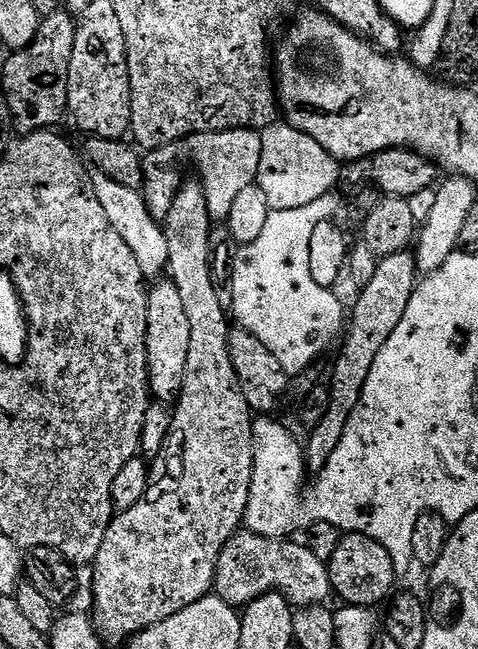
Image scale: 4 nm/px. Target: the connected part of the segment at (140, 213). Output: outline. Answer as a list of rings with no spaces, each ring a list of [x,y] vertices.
[[[97,171],[92,176],[92,185],[98,194],[98,200],[102,202],[102,210],[106,210],[106,218],[110,218],[110,226],[114,226],[114,230],[122,234],[122,242],[126,242],[134,258],[138,258],[138,266],[142,266],[142,274],[146,278],[163,277],[169,271],[170,246],[166,242],[161,221],[155,220],[146,206],[143,191],[124,186],[122,182],[116,182],[102,171]]]

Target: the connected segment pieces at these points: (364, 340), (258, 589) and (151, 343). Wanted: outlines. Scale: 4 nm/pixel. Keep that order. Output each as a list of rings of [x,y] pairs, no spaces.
[[[405,250],[383,257],[379,261],[374,278],[359,289],[360,297],[357,298],[356,305],[350,308],[350,319],[342,336],[344,345],[330,368],[332,397],[323,416],[319,417],[317,424],[320,425],[309,434],[308,444],[306,440],[306,468],[309,473],[319,474],[328,464],[330,454],[334,454],[338,442],[342,442],[342,434],[362,398],[366,378],[370,378],[370,370],[374,362],[378,362],[378,354],[382,354],[386,342],[390,342],[390,334],[398,330],[398,322],[402,322],[402,314],[406,314],[406,306],[417,283],[416,257],[411,251]]]
[[[249,530],[236,532],[227,542],[218,558],[216,567],[216,583],[214,585],[215,595],[233,606],[247,606],[251,600],[265,596],[267,592],[280,592],[288,600],[288,603],[308,608],[311,604],[324,604],[327,596],[333,595],[332,583],[326,561],[310,554],[310,550],[302,542],[292,538],[276,539],[274,537],[262,537]]]
[[[170,278],[153,283],[148,293],[146,346],[148,347],[148,386],[151,395],[160,402],[175,401],[184,385],[186,358],[190,358],[190,318],[186,318],[186,309],[178,294],[178,286],[174,286]]]

